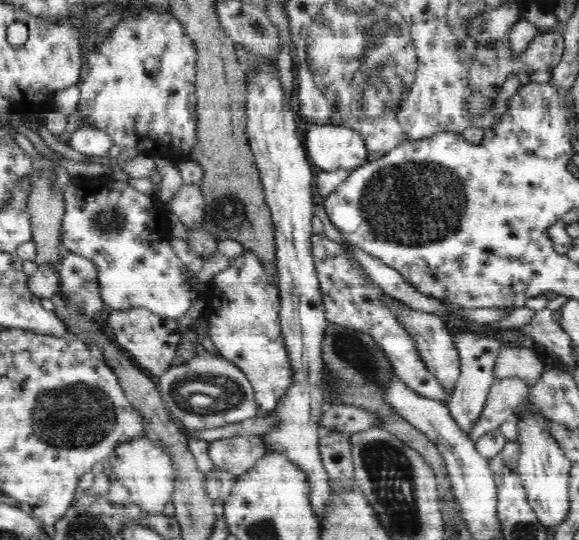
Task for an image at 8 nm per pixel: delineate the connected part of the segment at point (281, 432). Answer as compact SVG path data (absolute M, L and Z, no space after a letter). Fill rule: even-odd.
M244 65L244 76L246 82L246 116L247 116L247 127L246 127L246 134L248 134L249 139L249 146L251 147L253 156L255 157L255 165L258 168L260 177L261 177L261 184L263 185L263 192L265 193L265 200L267 206L270 208L270 215L272 224L274 224L274 241L275 241L275 250L277 251L276 255L276 266L277 266L277 277L279 280L279 291L280 291L280 298L281 298L281 310L279 313L280 321L281 321L281 332L282 332L282 339L285 343L285 347L288 350L288 356L290 356L290 365L294 375L294 385L290 387L290 391L286 393L286 397L282 399L282 403L276 407L276 410L273 413L261 413L261 415L269 414L270 417L275 417L277 419L277 426L274 430L270 430L267 434L260 434L259 438L264 440L266 445L267 452L270 451L278 451L280 453L285 453L286 457L289 457L290 461L293 461L294 465L298 466L306 476L308 476L308 486L310 486L310 505L312 506L312 510L316 512L316 516L318 519L322 521L324 519L324 511L326 511L325 505L330 501L330 483L334 483L333 481L329 480L328 473L325 471L323 467L323 462L320 456L320 449L318 445L318 439L322 435L319 431L318 427L318 419L322 417L323 410L325 405L323 403L323 391L322 388L322 376L324 373L324 363L323 359L321 358L321 341L322 336L325 333L326 326L328 325L328 321L325 316L325 304L323 303L322 299L322 292L320 291L320 282L317 276L316 266L314 265L314 255L311 251L312 247L310 245L309 237L313 233L313 225L312 225L312 218L314 215L314 204L317 202L312 199L312 168L313 165L309 161L309 158L306 155L306 151L304 147L302 147L302 143L296 134L296 128L298 127L298 123L302 123L298 116L295 113L292 113L292 105L290 105L291 101L286 97L286 93L282 91L282 85L280 85L280 81L278 81L278 77L274 75L274 73L264 73L262 70L250 70L246 68Z

